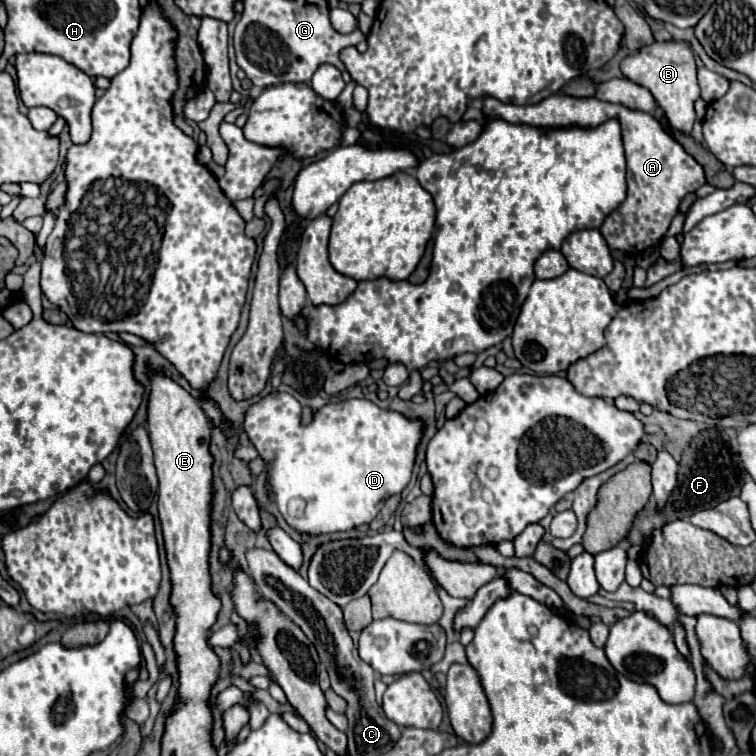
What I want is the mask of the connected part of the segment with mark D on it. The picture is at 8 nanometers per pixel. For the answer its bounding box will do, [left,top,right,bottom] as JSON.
[245,392,425,533]

